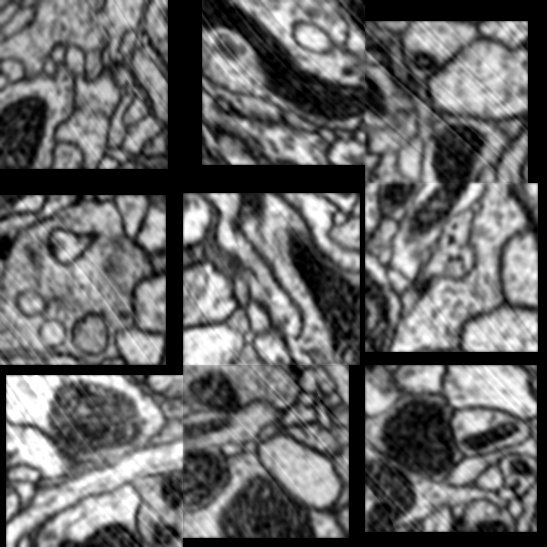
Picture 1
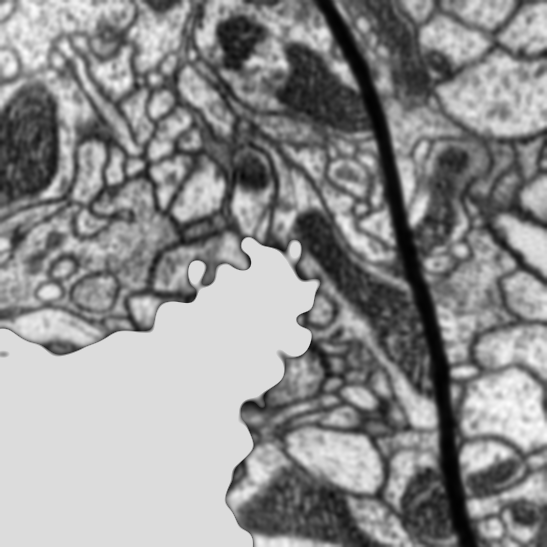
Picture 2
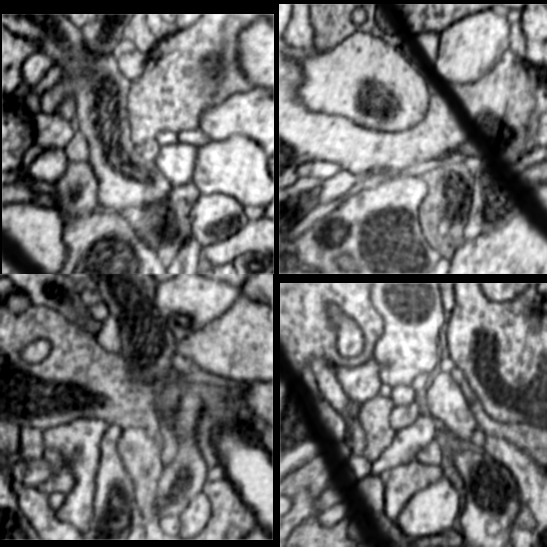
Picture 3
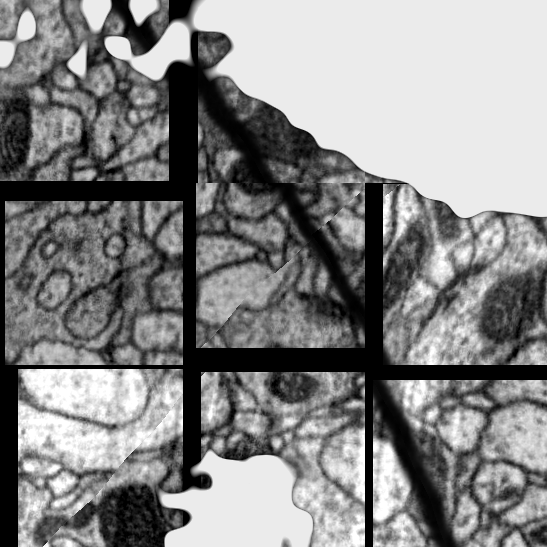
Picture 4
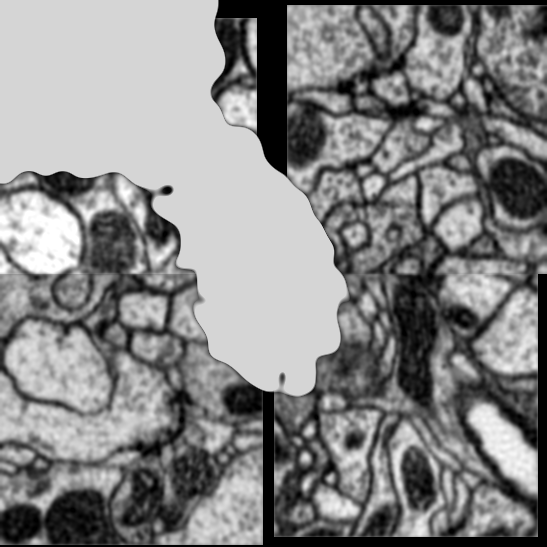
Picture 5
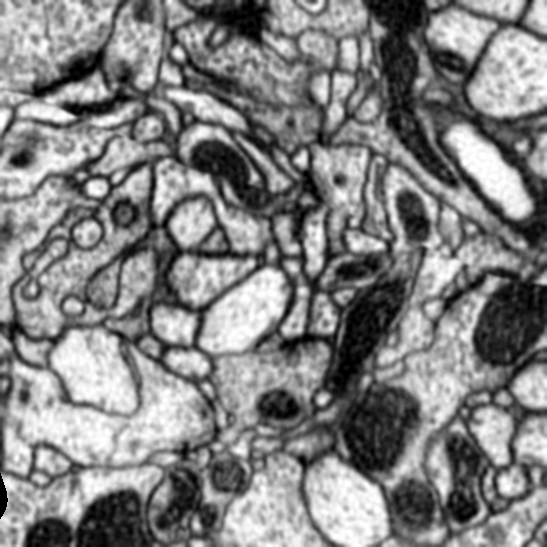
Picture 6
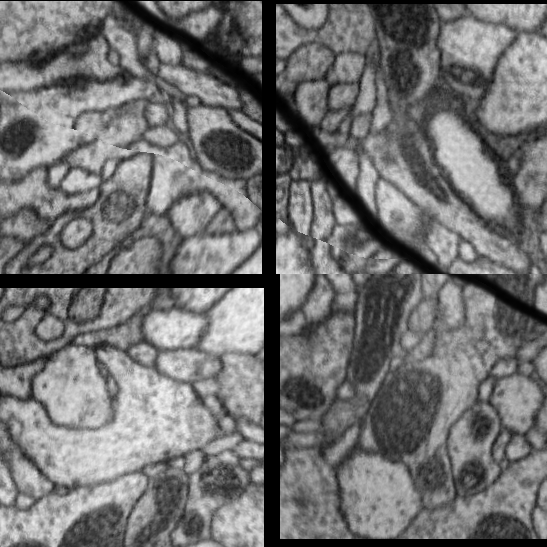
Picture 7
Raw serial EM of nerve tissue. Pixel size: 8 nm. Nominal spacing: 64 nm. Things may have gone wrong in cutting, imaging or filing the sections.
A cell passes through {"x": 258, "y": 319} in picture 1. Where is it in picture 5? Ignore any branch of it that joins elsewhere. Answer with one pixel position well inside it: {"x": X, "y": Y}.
{"x": 534, "y": 247}

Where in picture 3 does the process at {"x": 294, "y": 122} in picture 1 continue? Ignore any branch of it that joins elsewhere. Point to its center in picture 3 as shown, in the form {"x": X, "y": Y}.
{"x": 32, "y": 439}

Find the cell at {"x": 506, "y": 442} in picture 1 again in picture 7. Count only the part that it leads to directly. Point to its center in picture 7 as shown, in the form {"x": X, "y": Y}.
{"x": 518, "y": 449}

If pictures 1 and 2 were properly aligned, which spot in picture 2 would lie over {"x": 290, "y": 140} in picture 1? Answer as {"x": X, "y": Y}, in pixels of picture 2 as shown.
{"x": 302, "y": 154}

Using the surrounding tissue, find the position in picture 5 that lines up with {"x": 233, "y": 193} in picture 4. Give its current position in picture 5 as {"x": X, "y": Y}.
{"x": 500, "y": 214}

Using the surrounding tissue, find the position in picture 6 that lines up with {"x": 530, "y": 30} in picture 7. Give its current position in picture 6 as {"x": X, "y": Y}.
{"x": 519, "y": 21}

